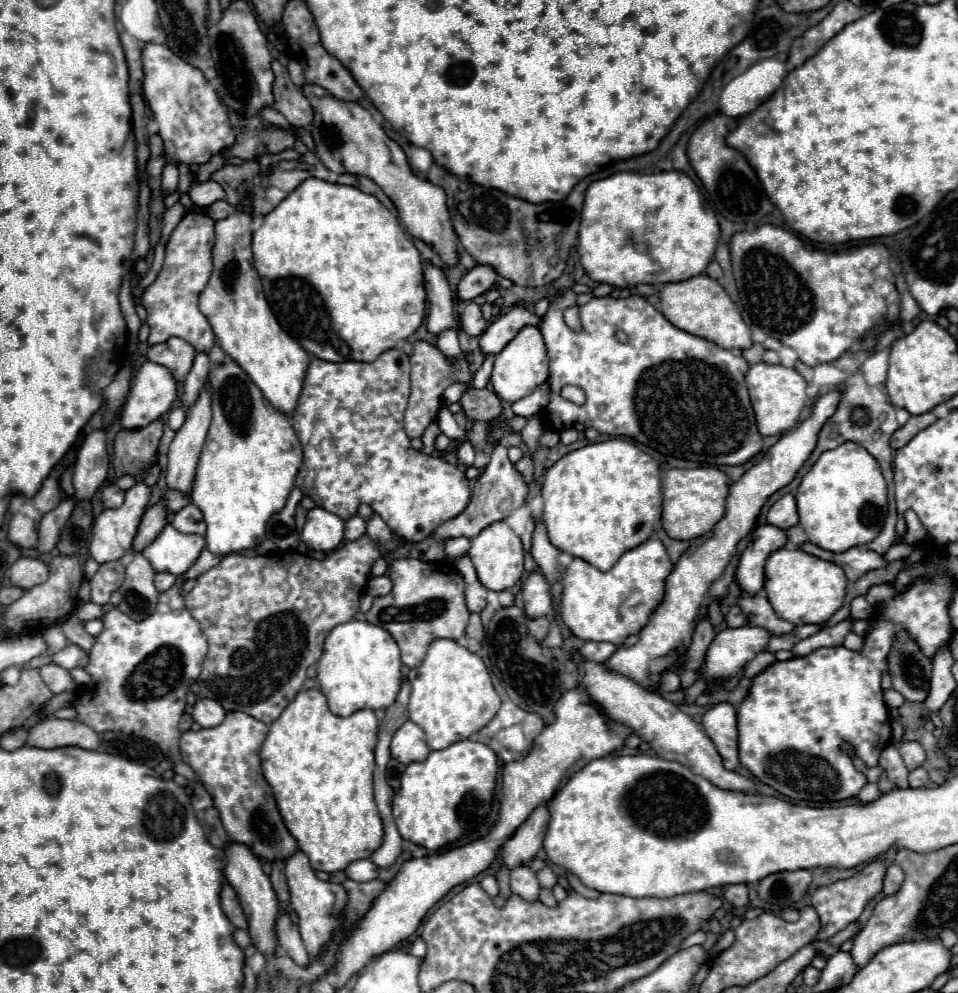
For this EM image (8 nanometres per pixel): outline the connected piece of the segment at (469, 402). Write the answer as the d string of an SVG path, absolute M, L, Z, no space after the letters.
M469 387L463 395L461 395L461 407L465 411L467 417L475 419L475 421L493 421L501 415L501 401L495 393L491 393L489 389L475 389Z

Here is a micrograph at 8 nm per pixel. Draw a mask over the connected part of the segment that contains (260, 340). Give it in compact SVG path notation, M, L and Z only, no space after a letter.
M245 197L227 219L215 223L213 273L207 287L199 295L199 309L213 327L219 347L241 365L273 407L285 415L291 415L297 407L303 377L309 365L309 353L281 329L263 295L261 277L253 267L251 255L251 209L253 201L251 197Z

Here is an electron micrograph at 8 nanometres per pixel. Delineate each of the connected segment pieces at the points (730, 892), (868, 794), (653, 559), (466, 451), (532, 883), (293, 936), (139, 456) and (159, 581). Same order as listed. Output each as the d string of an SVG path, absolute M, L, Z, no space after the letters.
M723 885L723 899L733 901L737 907L743 907L749 899L749 887L747 885Z
M867 783L867 785L865 785L861 791L859 791L857 799L859 799L861 803L869 803L869 801L877 799L877 795L881 795L881 791L879 791L877 783Z
M647 539L639 547L623 553L621 559L613 565L613 569L609 569L605 573L595 569L593 565L589 565L583 559L573 559L569 563L569 567L565 567L563 579L561 579L561 585L563 585L561 603L559 603L561 621L575 637L579 637L583 641L609 641L613 645L621 645L621 643L625 643L625 639L629 635L639 633L641 627L645 627L645 623L649 621L649 615L663 599L665 579L671 569L673 569L673 563L659 539Z
M467 440L463 441L463 443L459 445L459 449L457 449L457 457L459 457L461 463L471 465L471 463L473 463L473 445Z
M521 865L511 871L511 891L529 903L539 899L539 881L527 865Z
M279 911L277 923L275 923L275 935L279 941L279 947L299 965L309 963L309 955L305 951L305 945L299 935L299 927L291 923L291 917L287 911Z
M153 421L149 427L137 431L119 431L113 441L113 469L117 477L133 473L141 481L141 471L155 461L163 423Z
M157 573L155 575L155 587L157 587L157 591L167 591L173 583L175 583L175 575L171 575L171 573Z

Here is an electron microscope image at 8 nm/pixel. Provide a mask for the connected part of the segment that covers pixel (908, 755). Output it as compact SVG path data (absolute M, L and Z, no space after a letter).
M901 739L899 743L895 743L895 747L901 753L909 771L915 769L915 767L921 767L921 763L925 761L925 749L919 741L903 741Z

